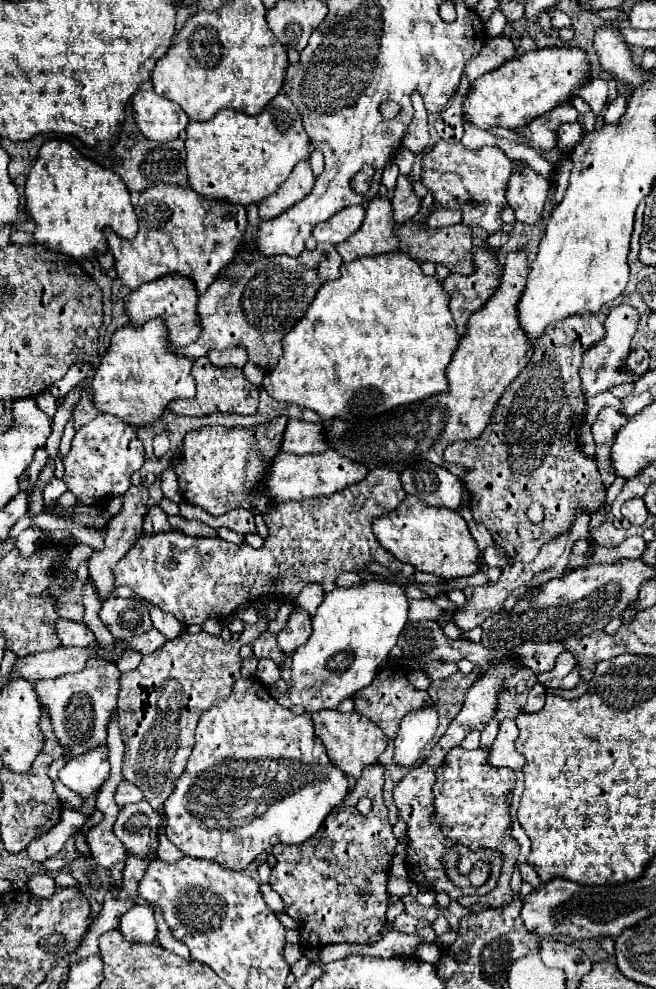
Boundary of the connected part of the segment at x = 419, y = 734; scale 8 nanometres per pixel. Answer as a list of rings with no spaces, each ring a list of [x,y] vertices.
[[[426,706],[424,710],[416,710],[408,714],[400,722],[400,730],[396,734],[396,764],[402,768],[414,766],[426,742],[434,736],[438,728],[438,712],[434,706]]]

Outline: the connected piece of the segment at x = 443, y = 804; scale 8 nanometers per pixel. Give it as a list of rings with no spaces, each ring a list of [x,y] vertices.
[[[452,748],[444,764],[436,772],[436,784],[434,784],[434,806],[436,806],[436,820],[444,832],[446,838],[468,846],[470,850],[478,848],[496,848],[504,856],[502,874],[498,880],[498,886],[494,892],[474,898],[474,904],[480,904],[484,908],[500,908],[512,902],[514,892],[510,888],[510,876],[512,868],[518,858],[520,844],[512,838],[512,820],[510,820],[510,806],[506,804],[506,794],[510,788],[516,786],[516,776],[512,768],[494,768],[486,764],[486,750],[464,750],[464,748]]]

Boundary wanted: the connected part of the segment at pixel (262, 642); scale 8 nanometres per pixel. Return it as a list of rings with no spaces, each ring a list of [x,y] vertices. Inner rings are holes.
[[[262,632],[254,644],[252,644],[252,650],[254,650],[254,656],[256,658],[270,658],[276,662],[276,666],[284,666],[284,652],[280,650],[278,642],[276,642],[276,632]]]

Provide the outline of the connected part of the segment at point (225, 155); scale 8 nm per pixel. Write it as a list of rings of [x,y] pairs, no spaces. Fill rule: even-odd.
[[[284,92],[256,116],[220,110],[208,122],[190,122],[184,142],[188,186],[204,198],[240,206],[258,204],[274,194],[294,164],[310,156],[310,138],[302,126],[300,112]]]

